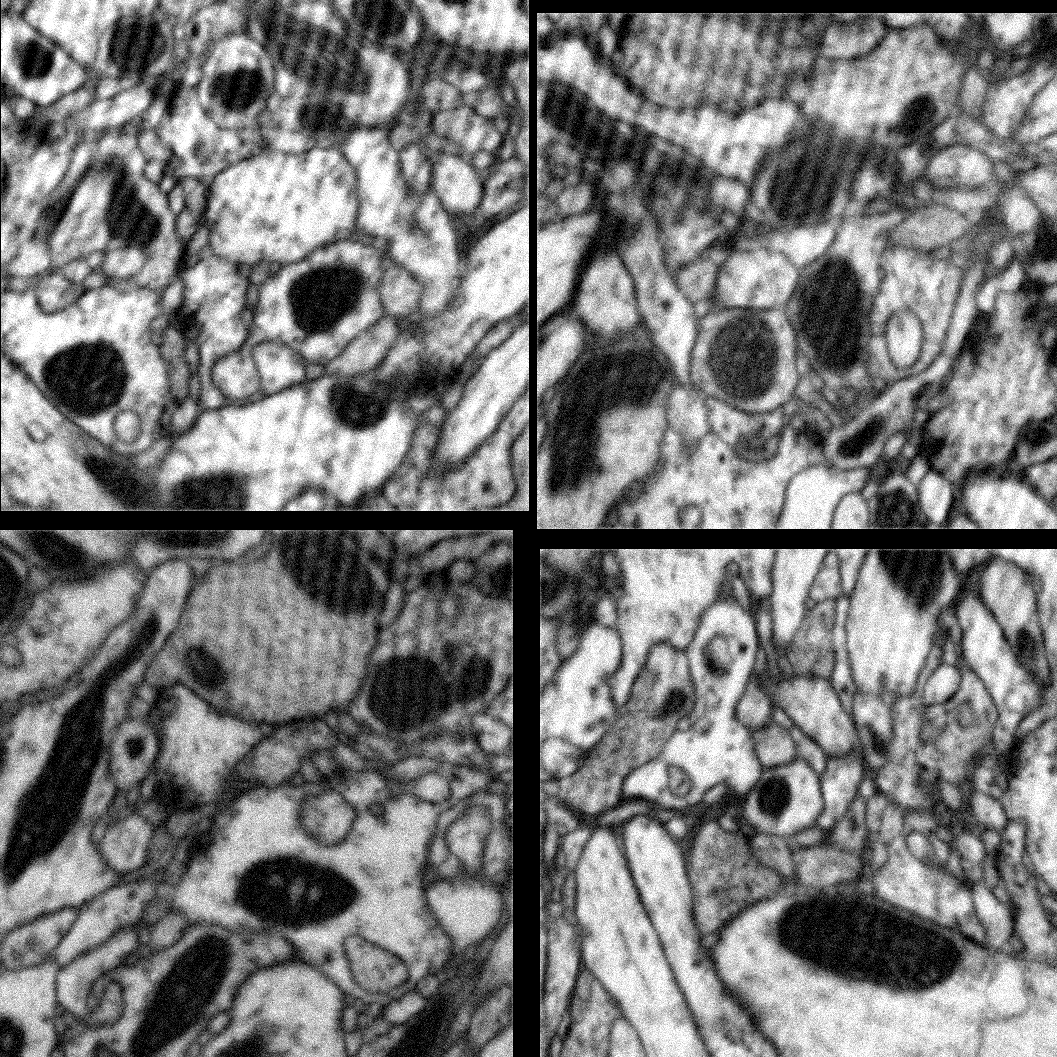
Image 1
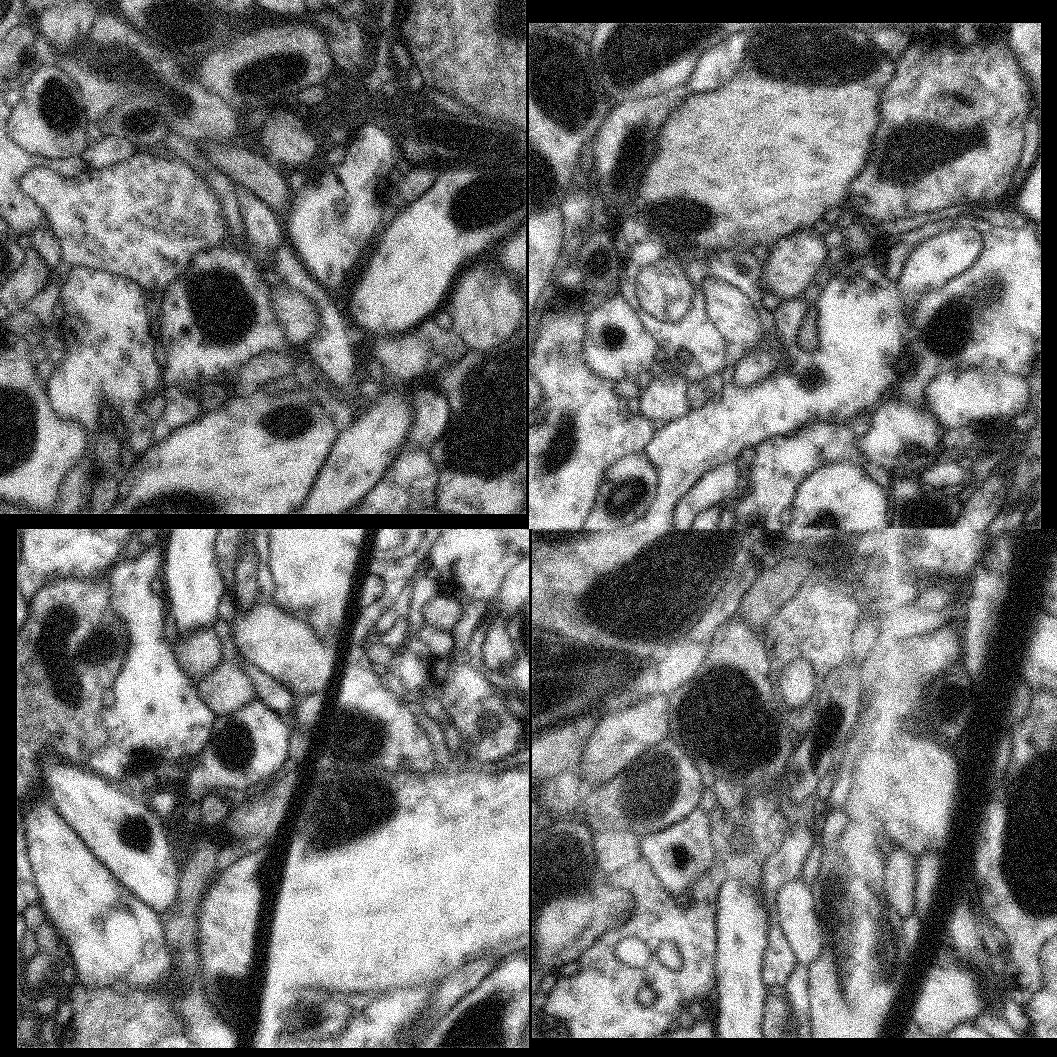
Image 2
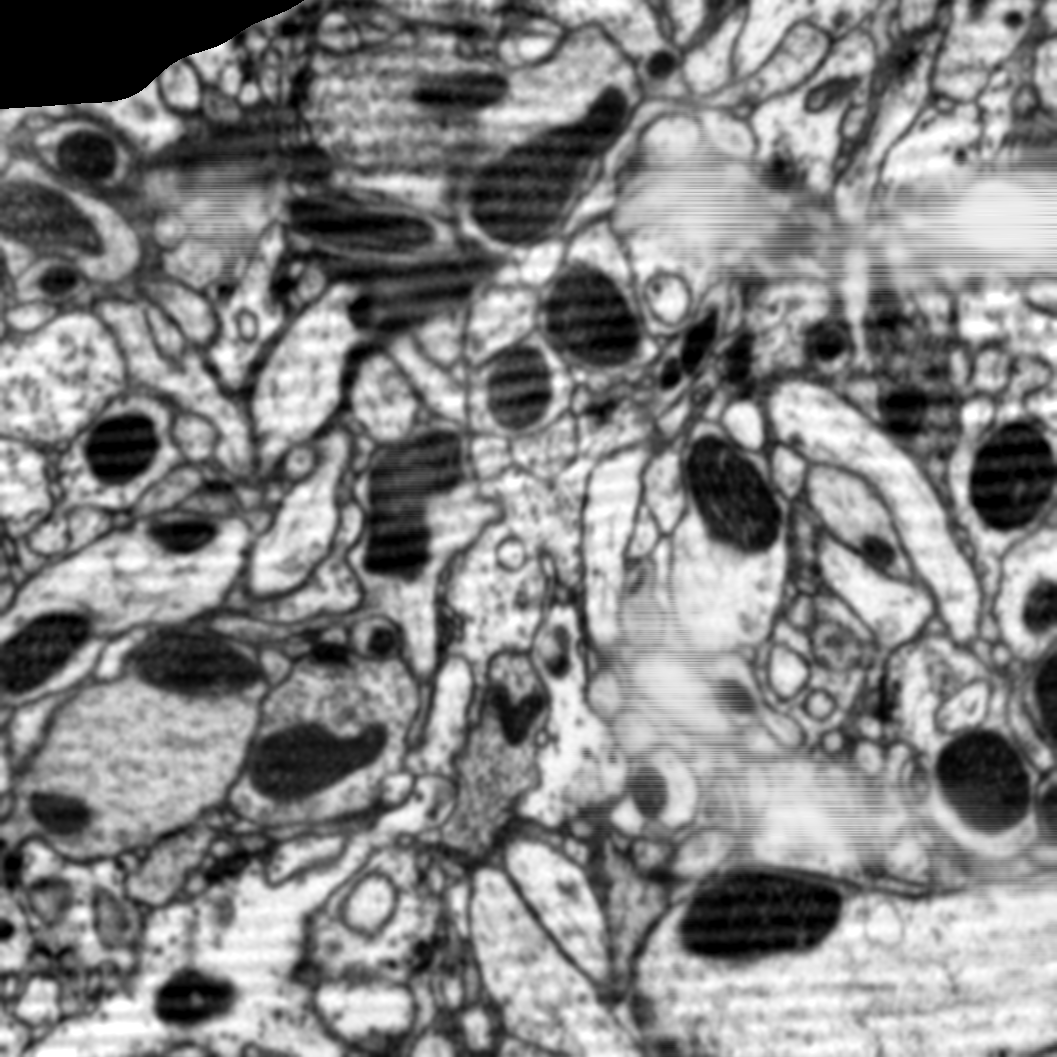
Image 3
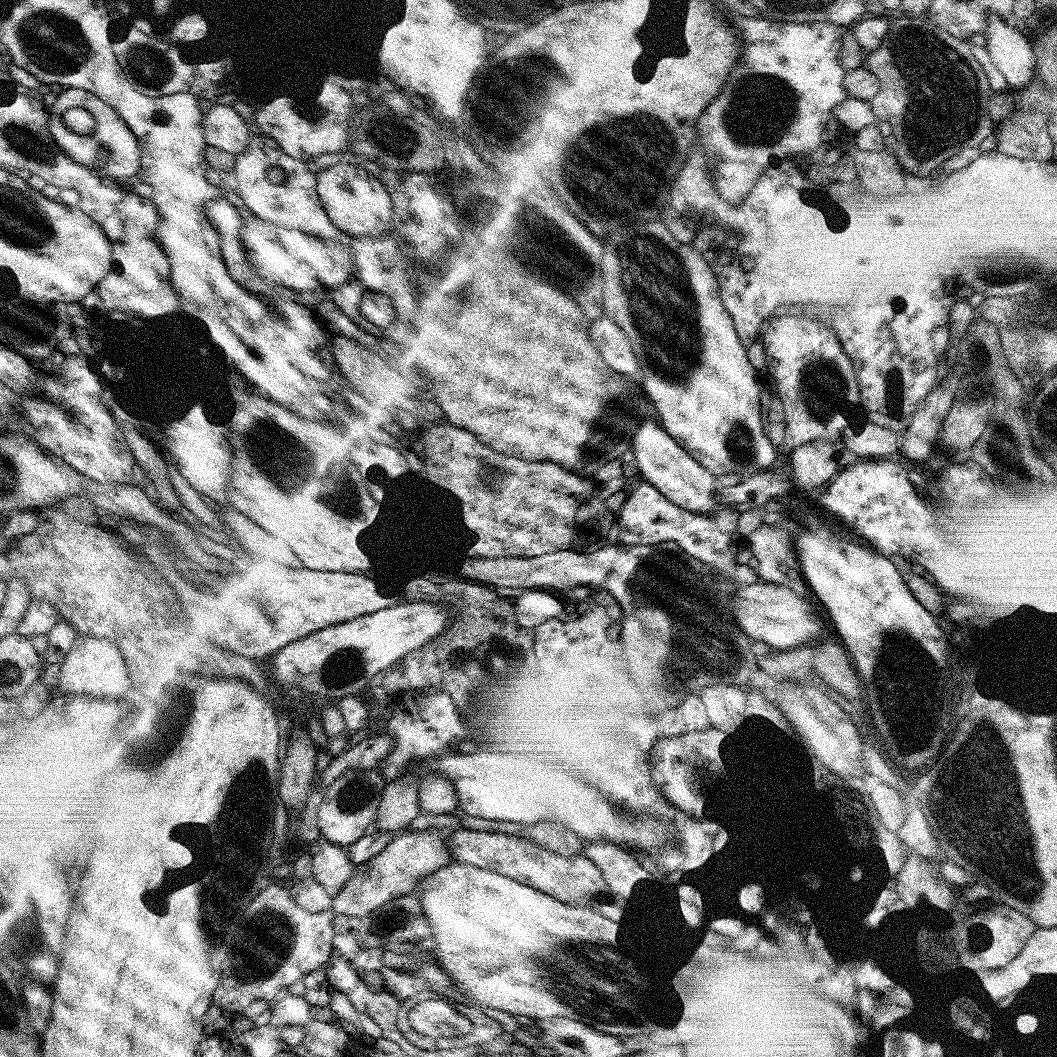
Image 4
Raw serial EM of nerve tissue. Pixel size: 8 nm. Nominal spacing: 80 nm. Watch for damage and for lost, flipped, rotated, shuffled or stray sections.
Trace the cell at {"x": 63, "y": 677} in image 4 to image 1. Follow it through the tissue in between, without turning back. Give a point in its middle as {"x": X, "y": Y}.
{"x": 625, "y": 1053}

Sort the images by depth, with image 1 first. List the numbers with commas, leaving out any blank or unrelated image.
1, 3, 2, 4

